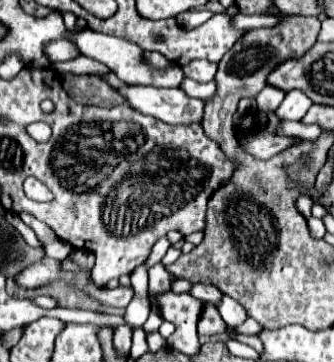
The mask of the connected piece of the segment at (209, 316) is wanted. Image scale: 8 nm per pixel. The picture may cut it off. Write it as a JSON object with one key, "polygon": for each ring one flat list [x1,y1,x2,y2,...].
{"polygon":[[208,303,198,321,198,335,218,335,218,333,226,333,226,331,228,331,228,325,222,323,218,309]]}

